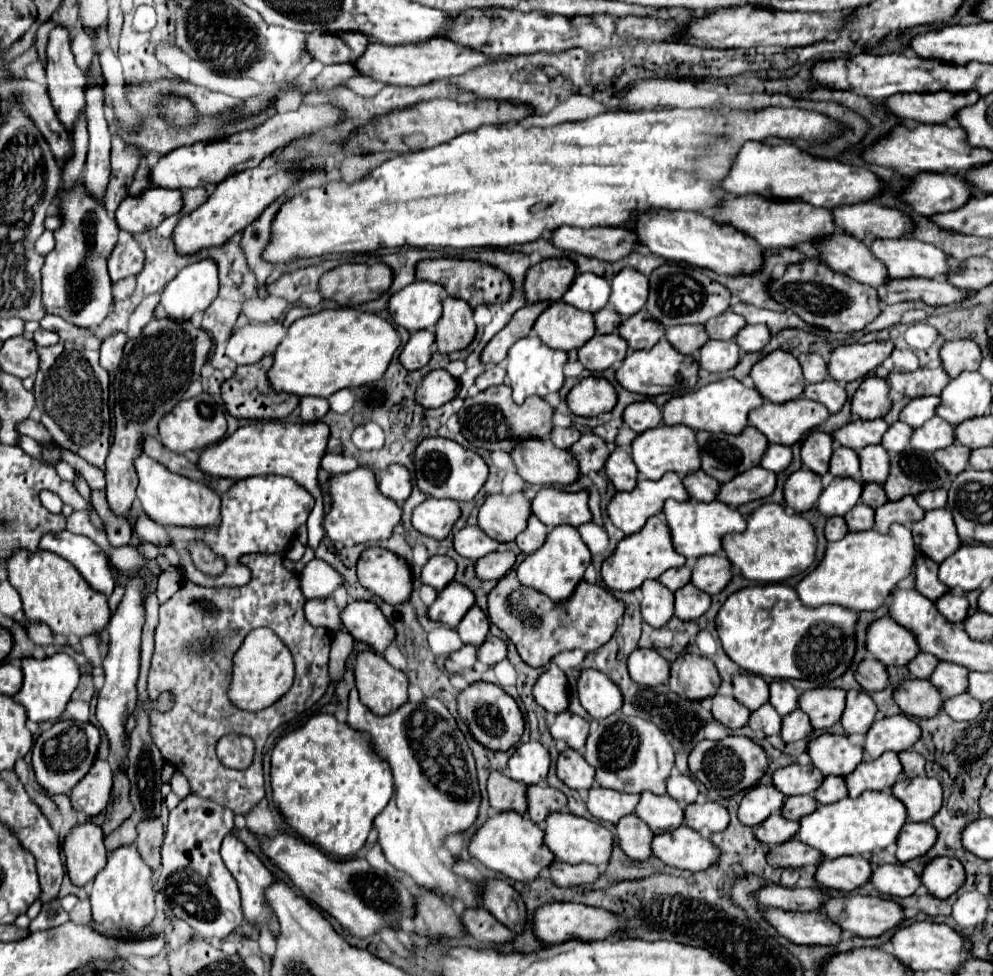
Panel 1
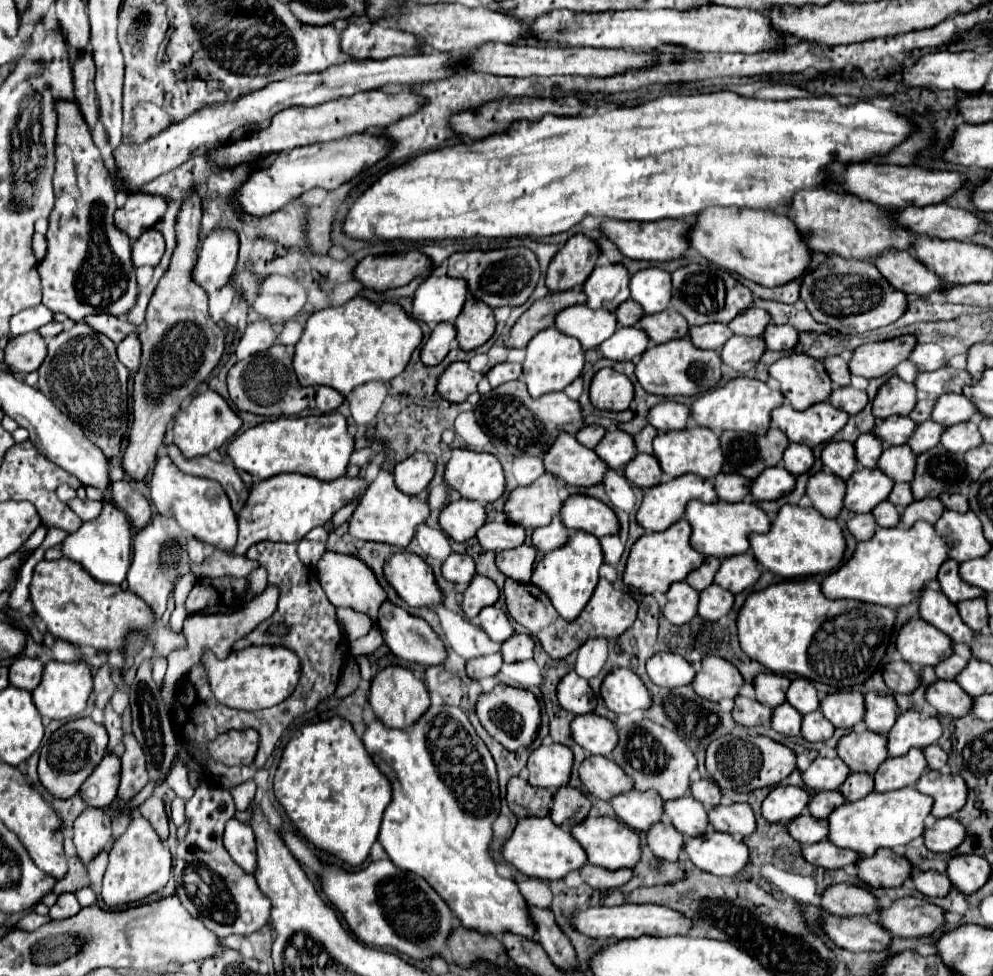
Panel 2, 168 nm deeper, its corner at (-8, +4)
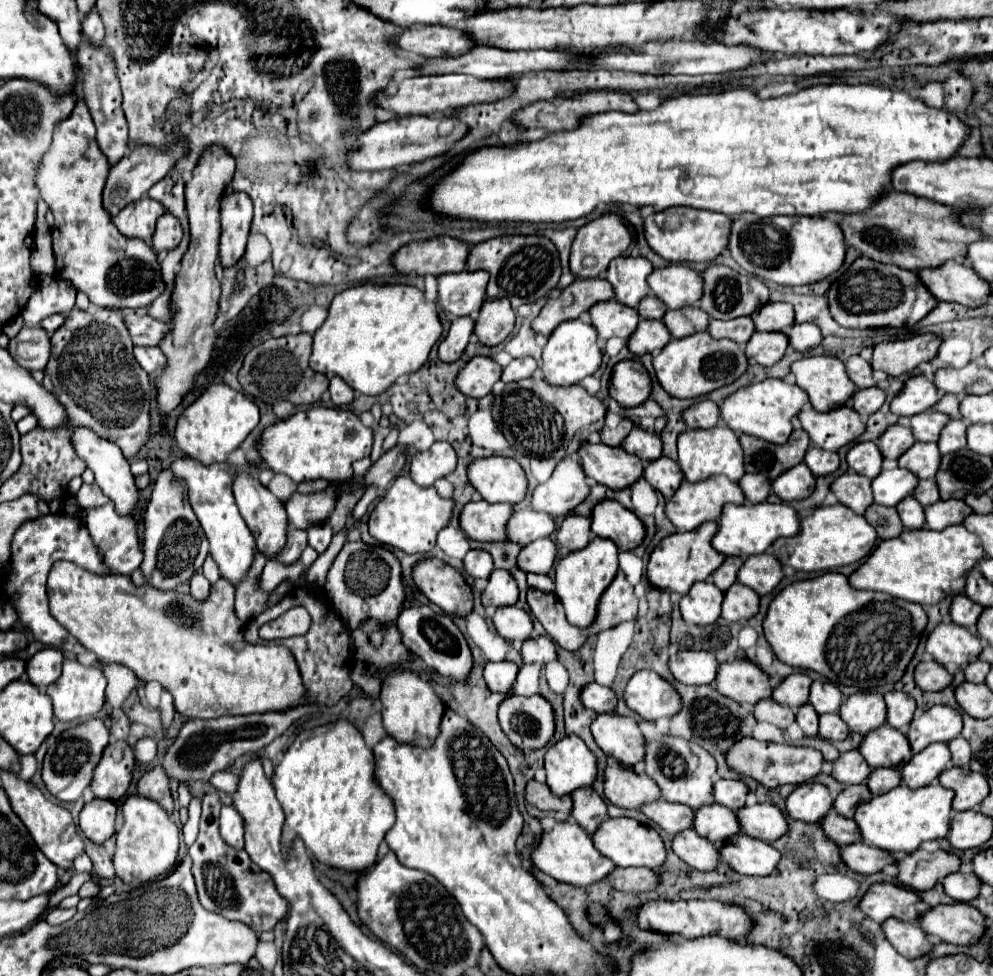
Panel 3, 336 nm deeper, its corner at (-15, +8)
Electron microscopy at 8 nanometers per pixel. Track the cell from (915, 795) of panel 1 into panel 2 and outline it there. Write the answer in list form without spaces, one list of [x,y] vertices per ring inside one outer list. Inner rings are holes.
[[[929,770],[919,778],[915,788],[935,800],[931,808],[931,816],[935,818],[945,818],[959,812],[967,800],[965,782],[961,780],[961,776],[949,772]]]

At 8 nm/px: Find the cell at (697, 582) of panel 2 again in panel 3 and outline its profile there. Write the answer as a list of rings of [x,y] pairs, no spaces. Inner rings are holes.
[[[728,556],[726,562],[712,574],[712,582],[720,588],[720,590],[728,590],[734,582],[736,582],[736,574],[742,568],[744,560],[740,556]]]

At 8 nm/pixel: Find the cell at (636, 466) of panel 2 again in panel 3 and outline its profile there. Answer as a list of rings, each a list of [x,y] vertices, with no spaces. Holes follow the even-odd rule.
[[[662,456],[654,462],[650,462],[650,466],[646,466],[644,480],[652,488],[662,492],[664,498],[670,498],[680,488],[680,482],[684,480],[684,474],[680,472],[680,466],[674,460]]]

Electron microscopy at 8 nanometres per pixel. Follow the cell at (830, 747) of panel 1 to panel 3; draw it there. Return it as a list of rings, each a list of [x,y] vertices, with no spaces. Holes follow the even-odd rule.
[[[888,724],[872,730],[860,744],[860,754],[872,768],[898,768],[912,758],[908,736]]]

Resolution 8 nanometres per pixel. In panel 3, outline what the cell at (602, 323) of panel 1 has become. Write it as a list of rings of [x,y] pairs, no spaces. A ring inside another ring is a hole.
[[[648,294],[642,302],[640,302],[640,306],[638,306],[638,312],[640,312],[640,316],[642,318],[662,318],[664,314],[666,314],[666,306],[656,298],[656,296],[652,296],[652,294]]]

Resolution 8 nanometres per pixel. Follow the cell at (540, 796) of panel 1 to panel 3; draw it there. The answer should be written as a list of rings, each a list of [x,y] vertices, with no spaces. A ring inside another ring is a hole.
[[[580,788],[576,792],[572,792],[572,800],[574,800],[574,810],[572,810],[572,818],[590,834],[594,834],[598,830],[598,826],[608,818],[608,810],[606,810],[606,802],[604,798],[600,798],[592,788]]]

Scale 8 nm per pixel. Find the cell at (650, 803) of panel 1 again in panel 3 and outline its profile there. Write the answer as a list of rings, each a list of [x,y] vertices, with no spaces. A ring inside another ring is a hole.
[[[710,804],[710,806],[696,810],[694,830],[700,836],[712,840],[720,848],[730,838],[738,836],[742,832],[742,826],[736,818],[736,812],[732,812],[730,808],[724,808],[722,804]]]

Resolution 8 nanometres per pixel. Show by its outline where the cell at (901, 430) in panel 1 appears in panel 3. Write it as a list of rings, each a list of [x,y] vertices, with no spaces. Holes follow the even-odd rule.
[[[950,420],[940,434],[938,446],[942,454],[950,454],[966,448],[966,424],[962,420]]]

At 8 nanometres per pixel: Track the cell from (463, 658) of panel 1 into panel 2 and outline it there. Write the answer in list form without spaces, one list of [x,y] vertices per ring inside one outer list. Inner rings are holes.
[[[487,654],[487,656],[477,656],[477,658],[471,658],[467,660],[467,674],[469,678],[477,680],[477,678],[485,678],[485,676],[495,676],[501,668],[503,660],[501,660],[501,654]]]

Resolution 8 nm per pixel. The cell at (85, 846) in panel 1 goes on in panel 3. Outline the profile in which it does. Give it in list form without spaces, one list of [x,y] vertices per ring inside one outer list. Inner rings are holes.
[[[94,798],[92,802],[84,804],[80,812],[80,830],[92,842],[102,844],[114,834],[116,812],[118,812],[118,806],[112,800]]]

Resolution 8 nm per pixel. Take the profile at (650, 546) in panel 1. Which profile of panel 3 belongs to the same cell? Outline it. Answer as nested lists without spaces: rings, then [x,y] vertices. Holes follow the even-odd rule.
[[[708,522],[708,524],[702,524],[700,528],[692,530],[692,532],[676,532],[672,536],[666,536],[658,546],[656,550],[652,552],[650,556],[650,562],[648,562],[648,580],[656,586],[656,588],[662,588],[662,590],[668,590],[668,592],[678,592],[678,594],[688,594],[688,590],[696,584],[696,582],[702,582],[702,580],[708,580],[712,576],[712,572],[726,560],[720,552],[716,552],[712,548],[712,538],[714,534],[718,532],[716,530],[716,522]]]

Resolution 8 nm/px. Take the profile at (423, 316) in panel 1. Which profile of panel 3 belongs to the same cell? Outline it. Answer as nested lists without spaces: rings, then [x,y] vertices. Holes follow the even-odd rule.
[[[462,270],[456,274],[442,274],[438,278],[440,306],[452,316],[476,316],[486,300],[488,272]]]

